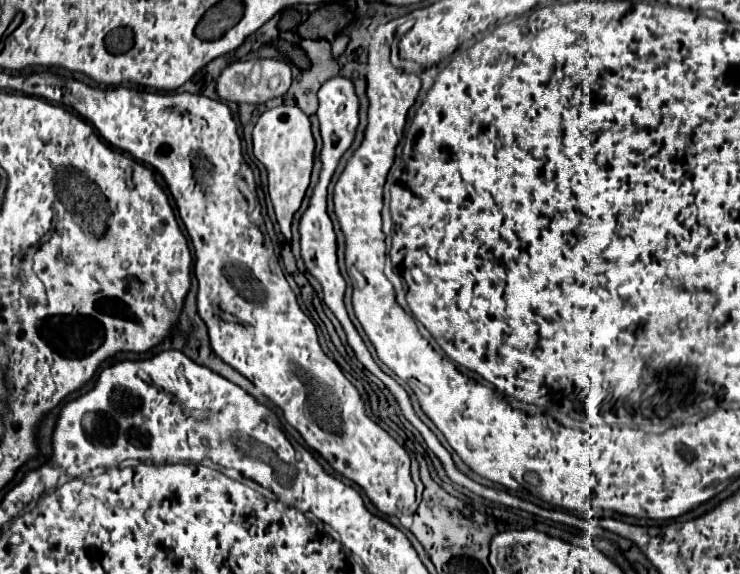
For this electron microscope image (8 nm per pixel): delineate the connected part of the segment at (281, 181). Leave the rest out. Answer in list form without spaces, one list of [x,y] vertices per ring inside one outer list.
[[[280,105],[260,115],[254,127],[254,155],[268,171],[268,193],[286,241],[292,241],[292,219],[300,209],[314,169],[316,141],[308,115],[296,105]]]

